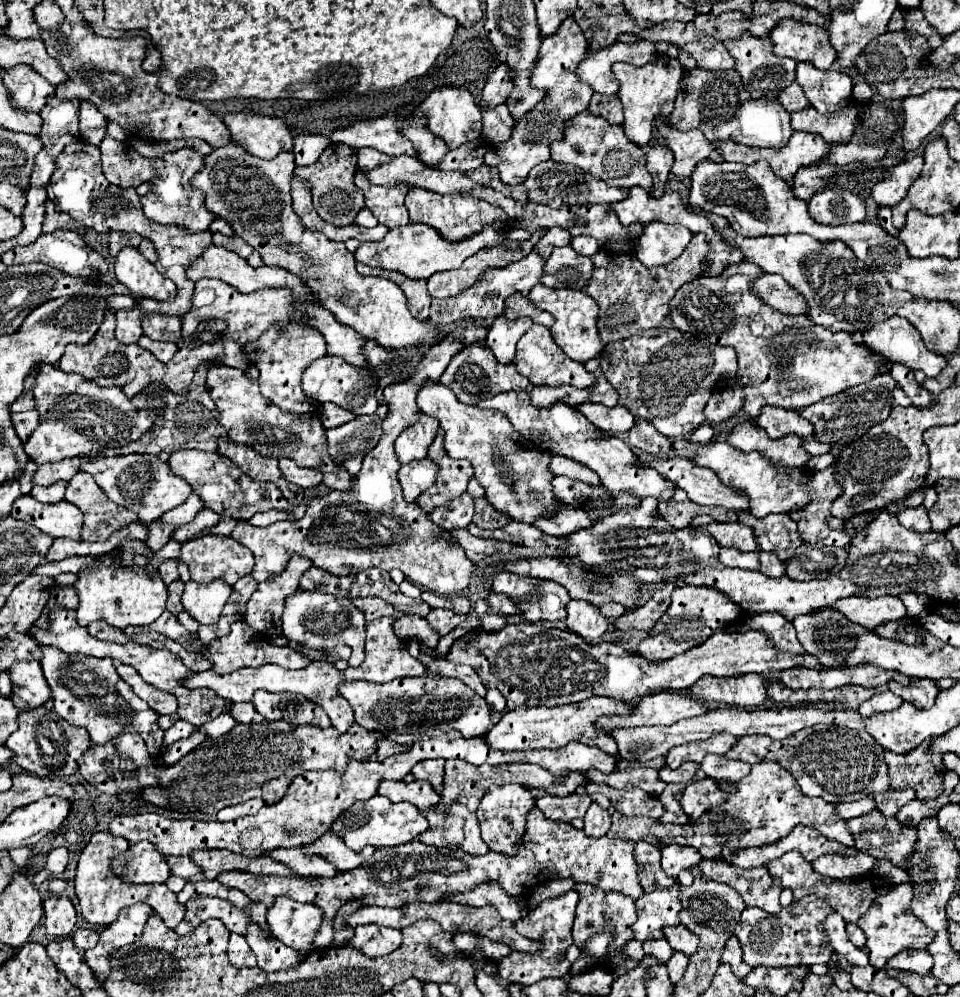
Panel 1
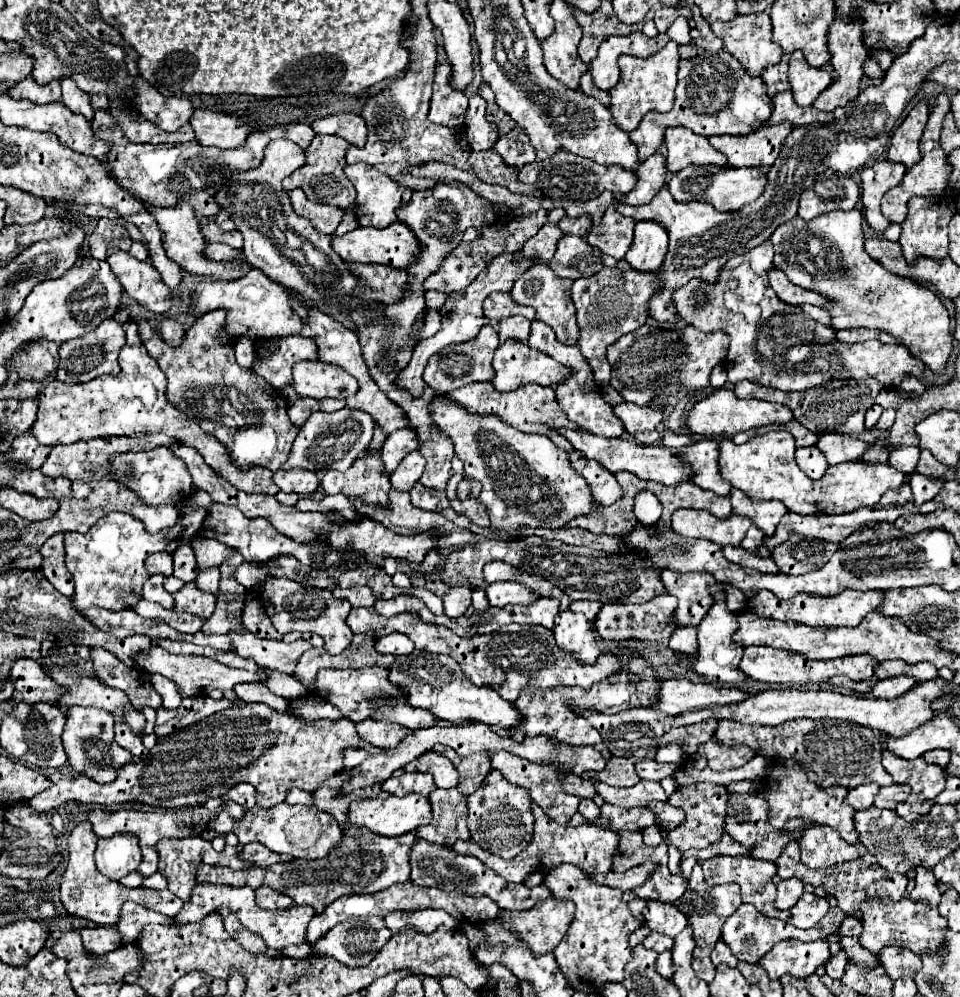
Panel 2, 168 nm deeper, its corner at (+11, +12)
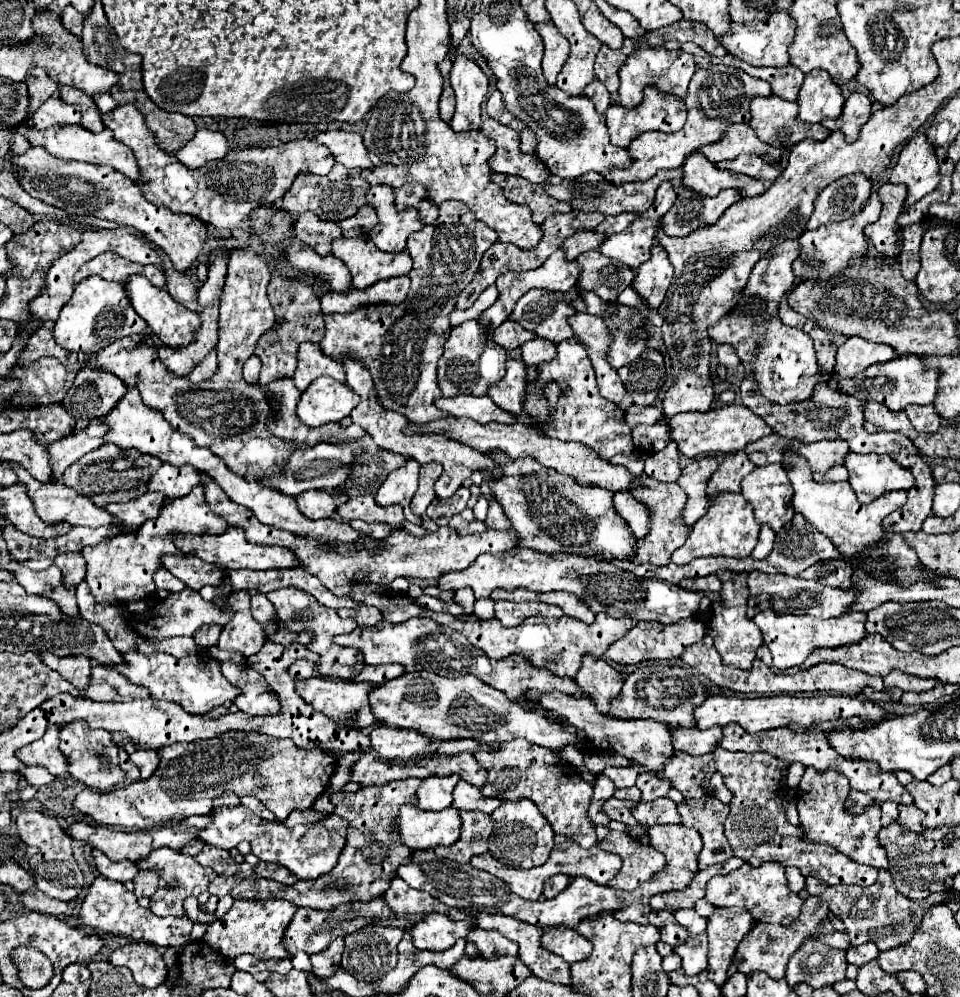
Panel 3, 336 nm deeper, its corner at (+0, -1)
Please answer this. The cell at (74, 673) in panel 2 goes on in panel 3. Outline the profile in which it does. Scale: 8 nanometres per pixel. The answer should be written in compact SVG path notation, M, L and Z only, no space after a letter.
M49 652L43 654L43 662L59 672L67 682L71 682L77 690L87 688L89 678L91 678L91 660L87 660L87 656L65 656L65 658L57 658Z

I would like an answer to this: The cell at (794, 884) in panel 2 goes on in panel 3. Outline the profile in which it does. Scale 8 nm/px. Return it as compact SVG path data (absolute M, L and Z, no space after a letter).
M807 896L805 902L803 902L803 908L801 908L801 914L799 918L794 920L792 925L785 928L781 924L763 924L763 922L757 922L751 932L739 942L737 950L735 950L735 960L737 960L737 970L743 972L743 974L753 974L753 972L767 972L767 976L779 980L785 976L785 968L787 968L787 962L789 958L793 956L795 950L799 950L799 946L803 944L803 940L807 938L818 937L824 944L831 946L831 948L839 948L843 950L849 950L851 946L849 942L849 936L847 932L839 932L834 930L831 934L819 934L817 930L817 924L819 920L823 920L825 916L829 916L828 905L817 898L817 896Z

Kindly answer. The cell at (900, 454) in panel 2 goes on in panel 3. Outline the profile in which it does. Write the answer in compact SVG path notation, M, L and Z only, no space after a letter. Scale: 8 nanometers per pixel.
M849 452L845 466L849 470L849 484L853 484L853 490L859 498L859 502L863 502L863 504L873 502L877 496L881 496L883 492L889 492L889 490L899 490L899 488L909 490L915 482L911 470L903 468L897 460L891 460L889 454L855 454L855 452Z

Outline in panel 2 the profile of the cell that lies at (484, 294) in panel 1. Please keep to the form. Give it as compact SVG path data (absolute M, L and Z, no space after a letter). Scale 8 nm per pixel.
M546 223L528 243L524 243L522 253L526 257L532 257L534 263L550 263L552 255L556 253L558 241L564 237L560 227L556 223Z

